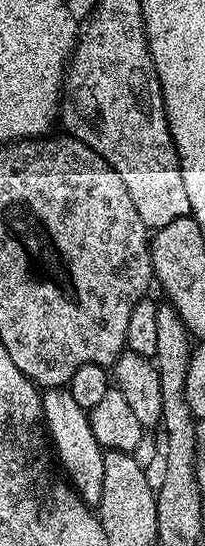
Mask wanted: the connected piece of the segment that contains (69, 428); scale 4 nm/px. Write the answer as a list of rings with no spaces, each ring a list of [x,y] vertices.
[[[67,386],[47,388],[43,392],[40,404],[44,410],[46,434],[62,471],[64,466],[63,474],[67,482],[80,494],[80,499],[84,503],[99,504],[102,497],[102,465],[105,450],[94,437],[94,429],[90,429],[88,412],[82,409],[82,405],[78,405],[78,401],[74,401]]]

